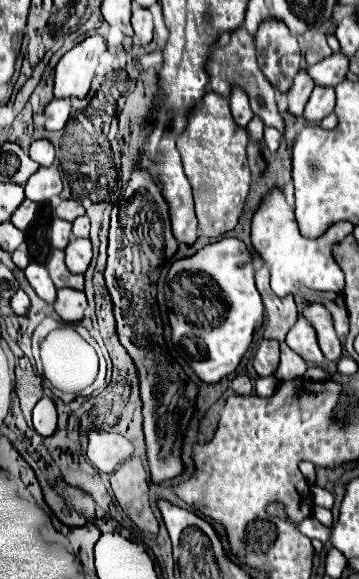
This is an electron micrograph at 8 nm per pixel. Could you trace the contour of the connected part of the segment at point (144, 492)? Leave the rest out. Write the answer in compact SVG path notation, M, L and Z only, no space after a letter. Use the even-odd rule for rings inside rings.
M132 456L116 468L110 476L110 484L120 508L136 524L136 528L140 532L158 534L158 520L148 506L148 466L138 456Z

